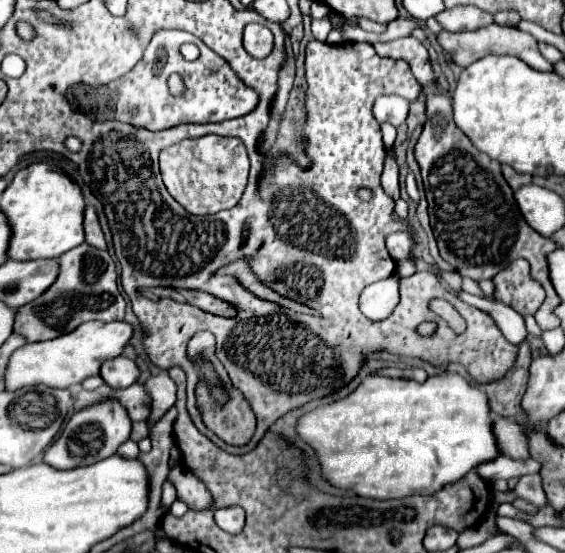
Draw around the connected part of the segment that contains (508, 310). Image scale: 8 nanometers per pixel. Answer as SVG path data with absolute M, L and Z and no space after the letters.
M466 291L458 292L458 297L486 313L490 313L494 317L494 321L498 323L502 335L514 343L514 345L520 345L520 341L524 343L528 339L528 331L526 331L526 325L524 325L524 319L522 315L518 315L512 307L504 305L504 303L498 303L494 299L484 299L484 297L476 297L476 295L470 295Z

